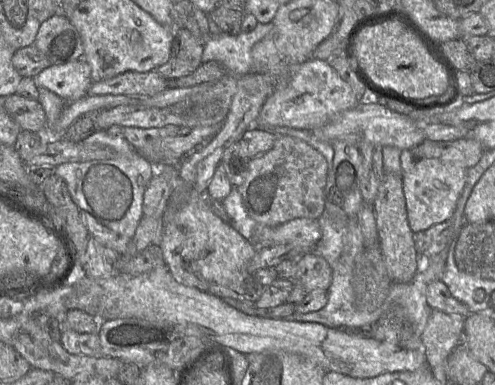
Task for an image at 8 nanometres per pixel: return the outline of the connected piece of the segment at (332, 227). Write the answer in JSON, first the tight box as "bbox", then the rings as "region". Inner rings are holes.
{"bbox":[280,211,387,328],"region":[[[324,211],[317,220],[321,229],[321,238],[313,251],[322,256],[332,269],[332,282],[328,289],[328,300],[326,305],[318,310],[305,314],[293,314],[287,318],[280,318],[296,322],[320,323],[329,328],[369,328],[378,321],[386,310],[387,299],[383,306],[373,312],[361,312],[353,305],[352,276],[356,256],[364,249],[362,232],[359,227],[358,218],[347,216],[330,216]]]}

